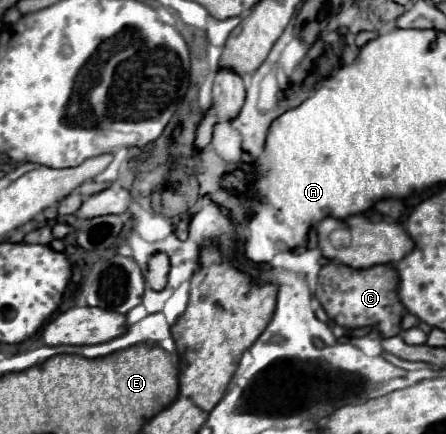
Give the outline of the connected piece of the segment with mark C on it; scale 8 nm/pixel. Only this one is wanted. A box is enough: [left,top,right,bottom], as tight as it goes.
[317,263,403,337]

